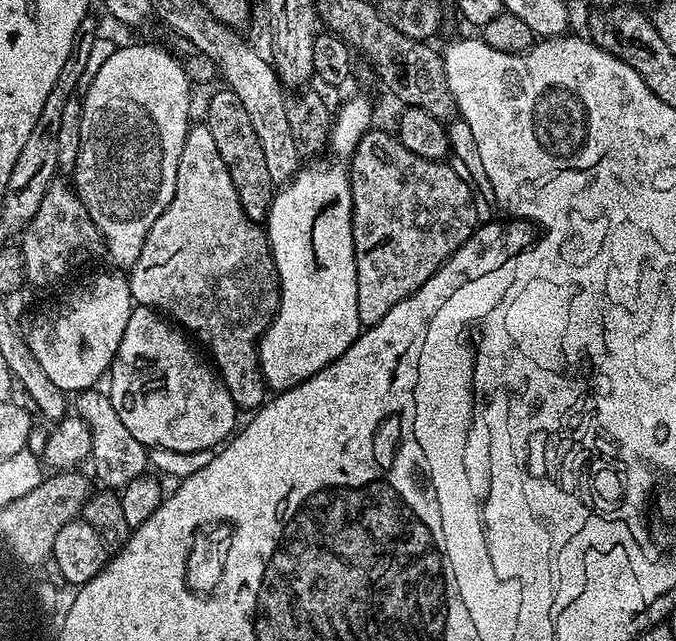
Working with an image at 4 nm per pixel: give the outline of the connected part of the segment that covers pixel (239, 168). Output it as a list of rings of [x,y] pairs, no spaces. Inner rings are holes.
[[[230,90],[216,92],[208,100],[208,129],[214,134],[214,142],[218,142],[218,154],[222,154],[222,162],[230,170],[230,178],[236,187],[238,198],[242,202],[242,210],[257,222],[267,221],[268,208],[272,204],[274,185],[270,178],[270,169],[266,167],[266,157],[262,155],[262,142],[258,134],[254,134],[254,126],[250,123],[250,114],[246,114],[246,106],[242,106],[242,98]]]

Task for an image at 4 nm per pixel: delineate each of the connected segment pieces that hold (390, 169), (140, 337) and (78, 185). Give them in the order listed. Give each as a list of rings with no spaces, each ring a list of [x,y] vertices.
[[[370,130],[358,142],[350,161],[350,175],[352,177],[352,225],[354,226],[354,240],[356,246],[356,269],[358,270],[358,318],[365,325],[377,324],[391,308],[402,302],[411,292],[416,292],[428,279],[444,265],[452,253],[459,250],[472,237],[478,227],[476,208],[472,205],[472,188],[448,165],[448,162],[437,162],[418,158],[418,154],[410,154],[406,146],[402,146],[399,139],[391,131],[376,132]]]
[[[133,307],[130,322],[126,322],[126,330],[122,334],[125,347],[114,358],[106,380],[106,393],[118,417],[122,418],[123,425],[149,449],[165,448],[175,452],[219,449],[238,428],[238,409],[234,398],[230,398],[230,390],[226,390],[213,365],[192,349],[193,341],[183,331],[175,330],[169,336],[164,333],[168,328],[167,323],[169,321],[155,308]]]
[[[156,44],[118,46],[82,96],[82,134],[78,138],[74,187],[102,234],[107,255],[112,255],[117,264],[113,265],[120,270],[130,270],[138,262],[150,226],[158,222],[166,206],[170,206],[170,198],[174,198],[178,162],[190,127],[192,80],[180,65],[181,57],[171,54]]]

